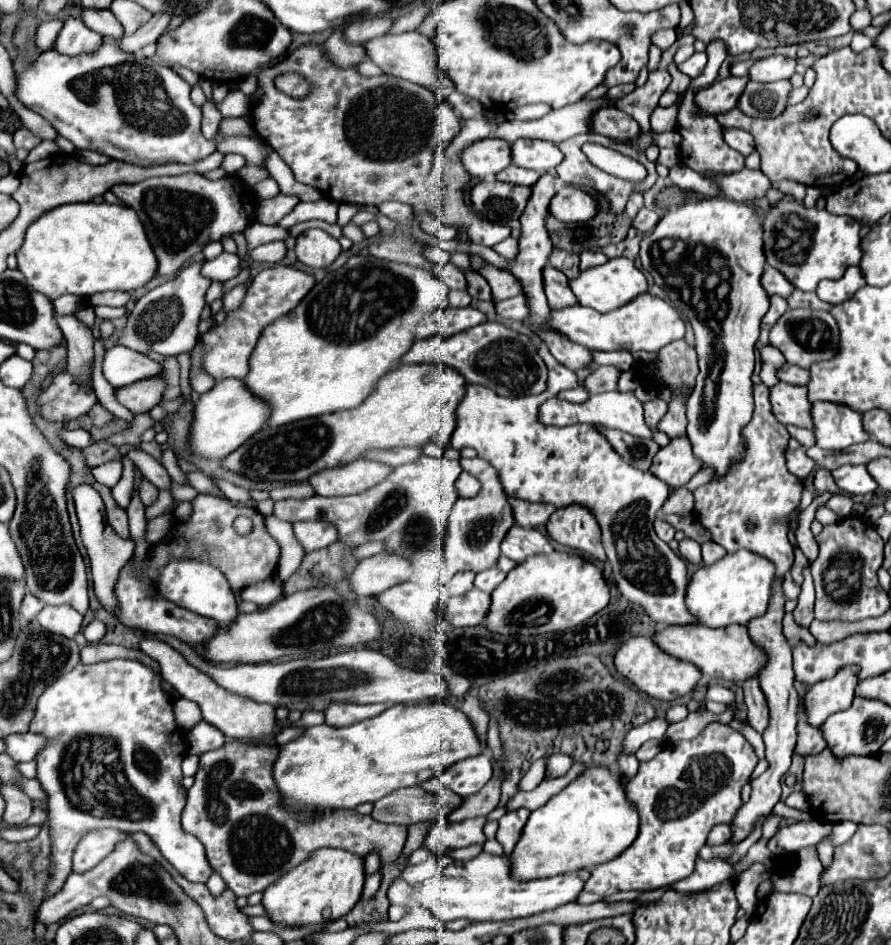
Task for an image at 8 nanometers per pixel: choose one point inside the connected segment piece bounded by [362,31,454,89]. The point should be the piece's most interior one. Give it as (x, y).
(410, 56)

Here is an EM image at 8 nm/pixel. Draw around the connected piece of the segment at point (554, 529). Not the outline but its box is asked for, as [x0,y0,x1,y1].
[546,505,606,561]

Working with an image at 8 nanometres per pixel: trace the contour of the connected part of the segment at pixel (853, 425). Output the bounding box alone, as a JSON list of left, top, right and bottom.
[810,403,868,451]

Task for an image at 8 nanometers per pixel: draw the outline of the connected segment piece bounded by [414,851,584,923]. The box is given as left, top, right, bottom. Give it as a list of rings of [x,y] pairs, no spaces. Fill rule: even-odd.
[[[480,853],[470,861],[452,861],[442,871],[442,881],[432,885],[420,885],[414,889],[418,901],[428,907],[442,923],[454,919],[476,921],[504,921],[516,917],[528,917],[542,911],[556,909],[566,903],[576,903],[578,895],[584,891],[584,881],[578,873],[556,875],[546,879],[518,881],[512,877],[510,859],[504,855]]]

